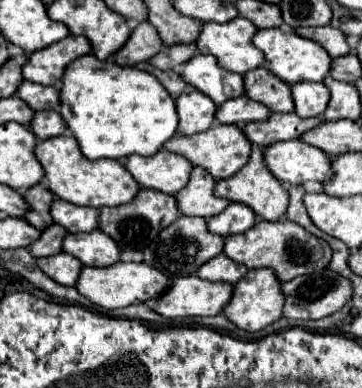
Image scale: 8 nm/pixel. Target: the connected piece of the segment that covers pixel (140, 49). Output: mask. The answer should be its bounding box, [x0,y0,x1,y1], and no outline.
[114,21,164,65]

